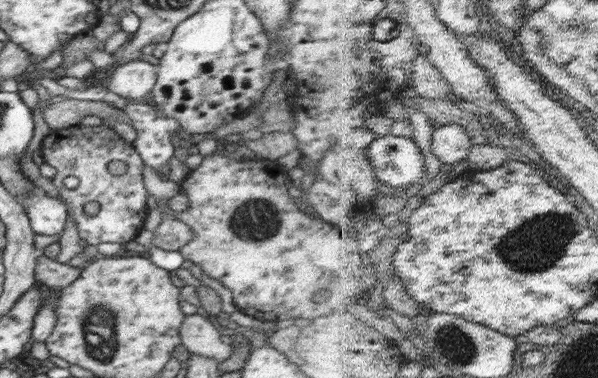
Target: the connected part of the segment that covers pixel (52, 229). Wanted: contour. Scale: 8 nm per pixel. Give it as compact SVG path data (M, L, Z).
M34 185L26 191L21 205L26 209L30 226L39 235L62 235L68 209L64 202L45 195L45 192Z

